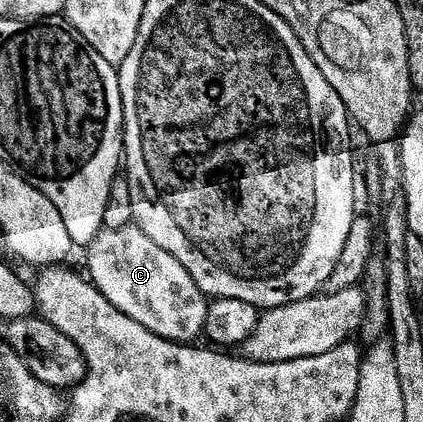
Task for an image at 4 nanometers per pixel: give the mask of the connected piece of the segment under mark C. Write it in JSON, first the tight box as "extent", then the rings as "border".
{"extent":[85,223,208,343],"border":[[[128,223],[124,229],[104,228],[93,243],[86,246],[85,253],[86,276],[117,311],[129,315],[129,319],[166,341],[195,343],[198,337],[204,336],[208,298],[199,290],[189,271],[185,271],[169,251],[157,247],[138,225]]]}

